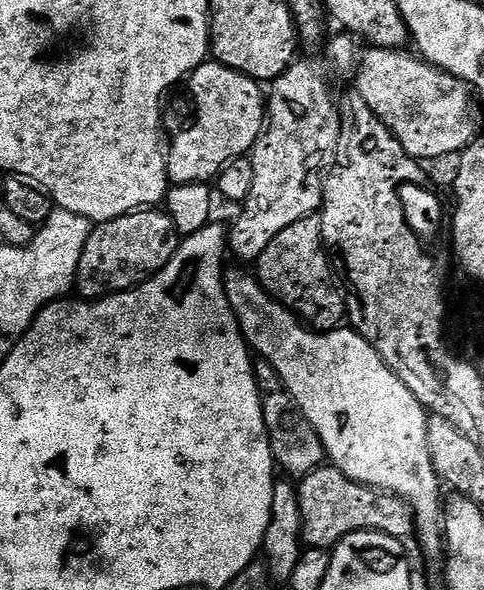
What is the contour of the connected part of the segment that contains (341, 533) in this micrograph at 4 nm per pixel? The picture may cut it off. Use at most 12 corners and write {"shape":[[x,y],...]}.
{"shape":[[322,465],[297,487],[306,548],[414,538],[406,499]]}

